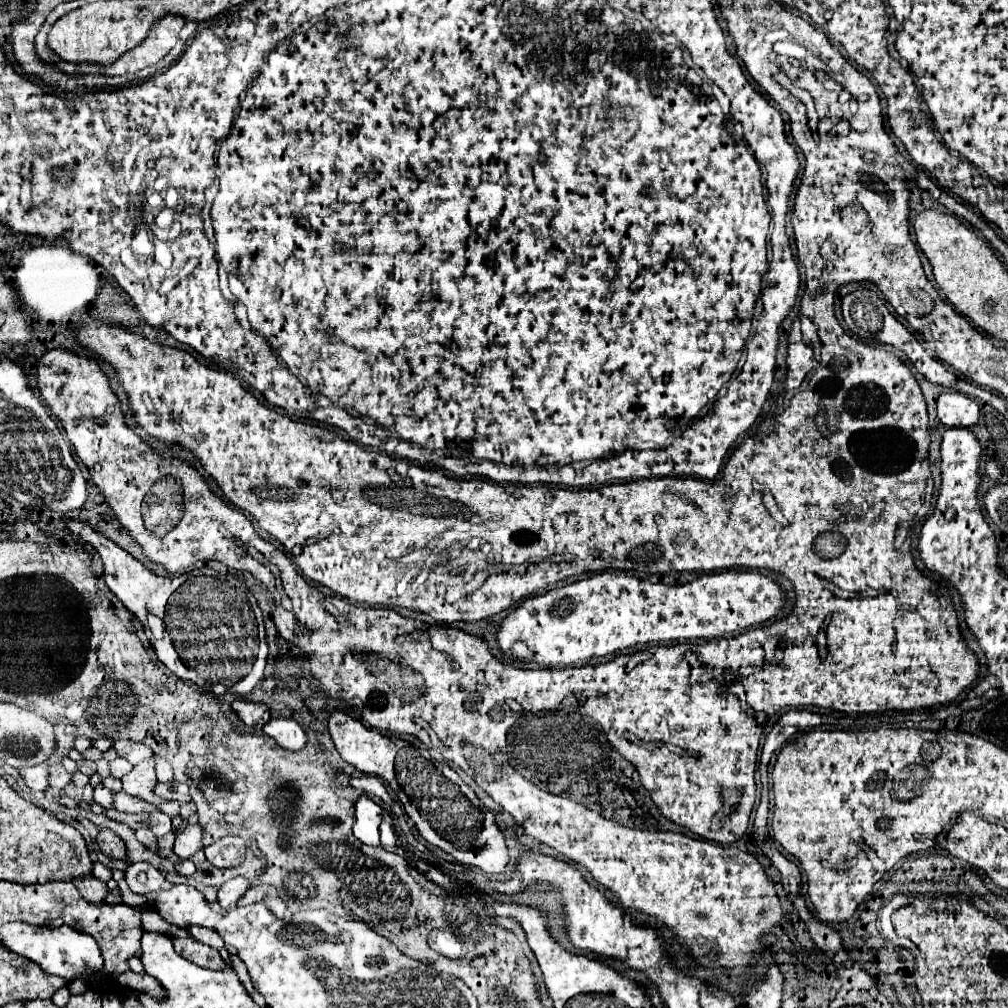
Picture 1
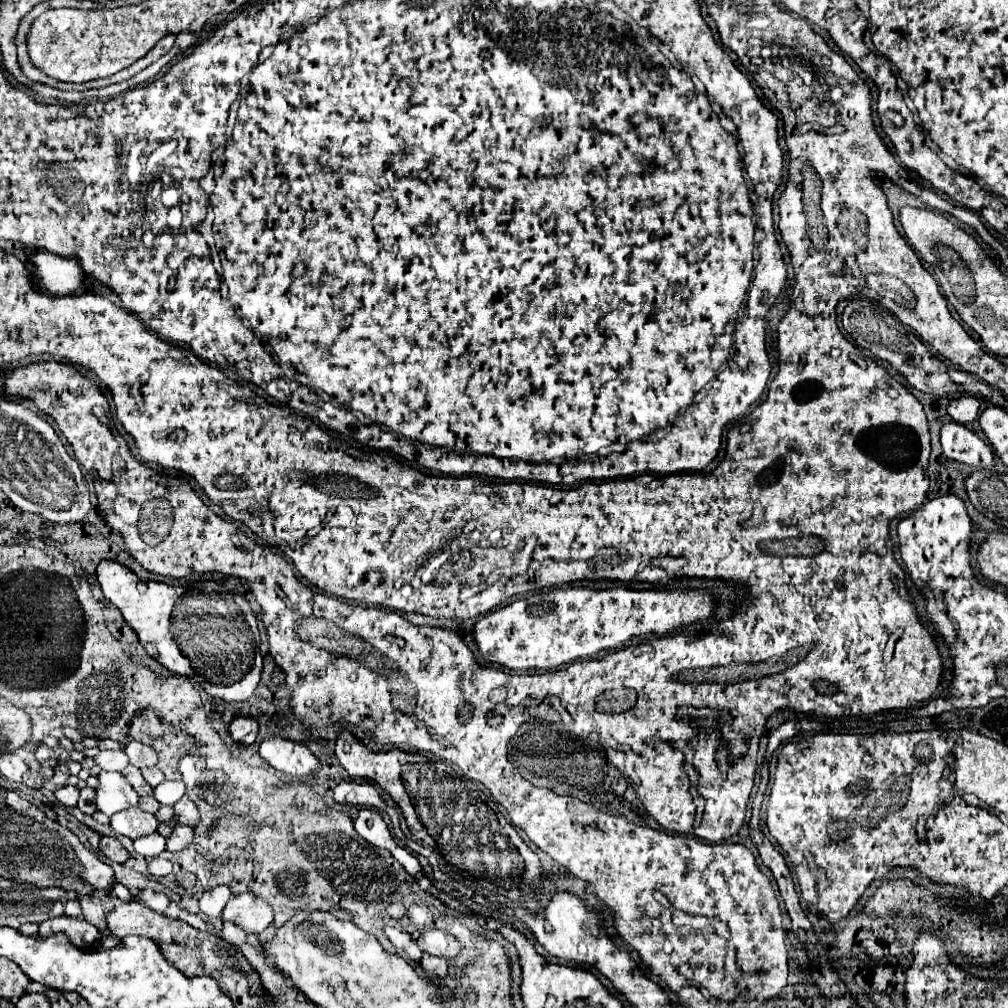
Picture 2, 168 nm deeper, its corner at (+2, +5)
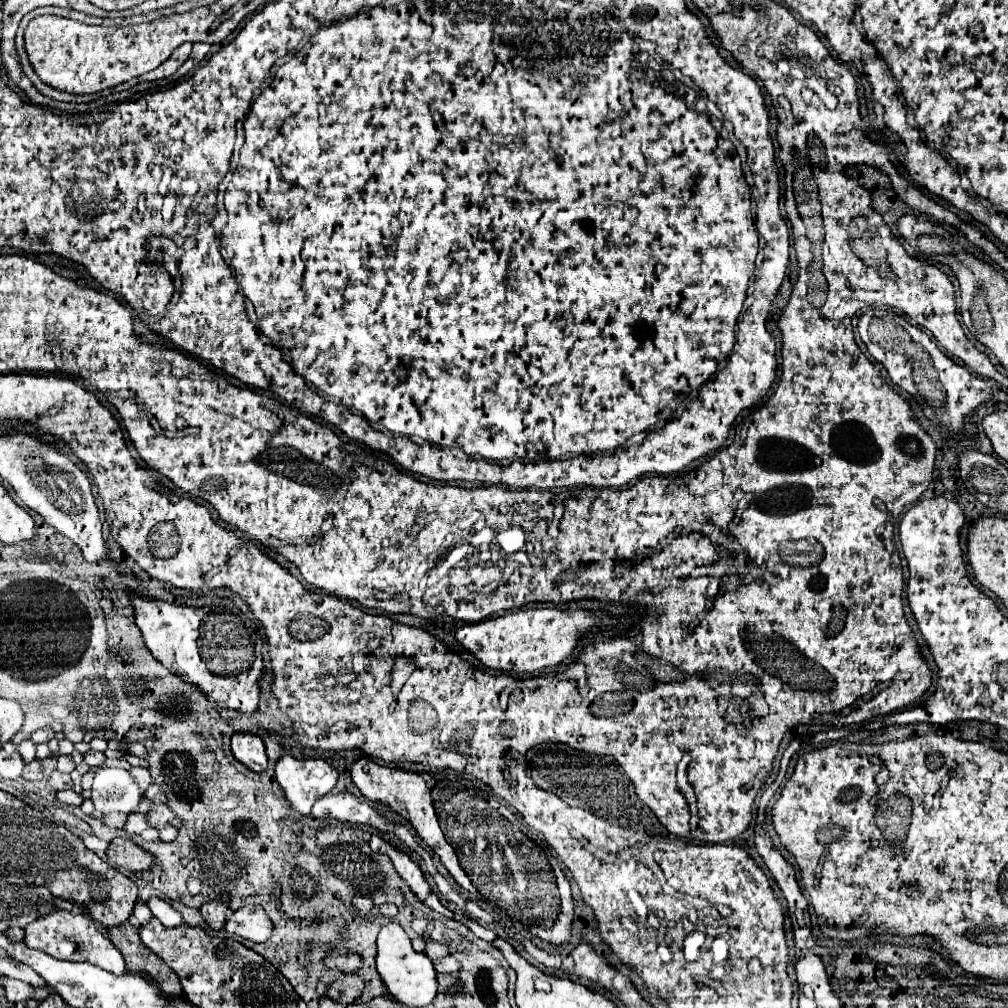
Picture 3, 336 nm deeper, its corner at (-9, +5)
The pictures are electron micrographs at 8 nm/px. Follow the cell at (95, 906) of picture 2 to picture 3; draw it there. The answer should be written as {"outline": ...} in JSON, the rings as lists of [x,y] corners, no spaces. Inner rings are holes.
{"outline":[[[126,920],[120,928],[108,928],[108,938],[122,952],[126,966],[132,970],[146,970],[154,980],[160,982],[160,988],[166,994],[180,994],[182,984],[178,976],[156,956],[150,948],[146,948],[138,936],[138,930]]]}

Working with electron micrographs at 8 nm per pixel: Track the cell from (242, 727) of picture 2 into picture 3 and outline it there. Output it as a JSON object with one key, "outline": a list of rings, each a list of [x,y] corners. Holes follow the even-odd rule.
{"outline":[[[238,732],[232,736],[232,754],[254,772],[266,770],[268,760],[264,752],[264,740],[252,732]]]}

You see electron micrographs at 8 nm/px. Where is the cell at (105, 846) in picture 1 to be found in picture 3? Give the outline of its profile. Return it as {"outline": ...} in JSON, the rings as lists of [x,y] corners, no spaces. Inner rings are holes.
{"outline":[[[126,838],[112,840],[106,854],[108,854],[110,864],[122,866],[132,872],[142,872],[142,870],[150,868],[154,862],[152,854],[148,854],[146,850],[142,850],[140,846],[136,846],[132,840],[126,840]]]}

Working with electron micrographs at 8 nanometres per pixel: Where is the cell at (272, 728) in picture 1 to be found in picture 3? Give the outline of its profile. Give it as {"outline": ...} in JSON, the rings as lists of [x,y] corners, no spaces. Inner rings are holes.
{"outline":[[[284,754],[274,764],[274,776],[284,788],[292,808],[300,814],[310,814],[316,800],[332,792],[338,782],[336,768],[324,758],[296,758]]]}

